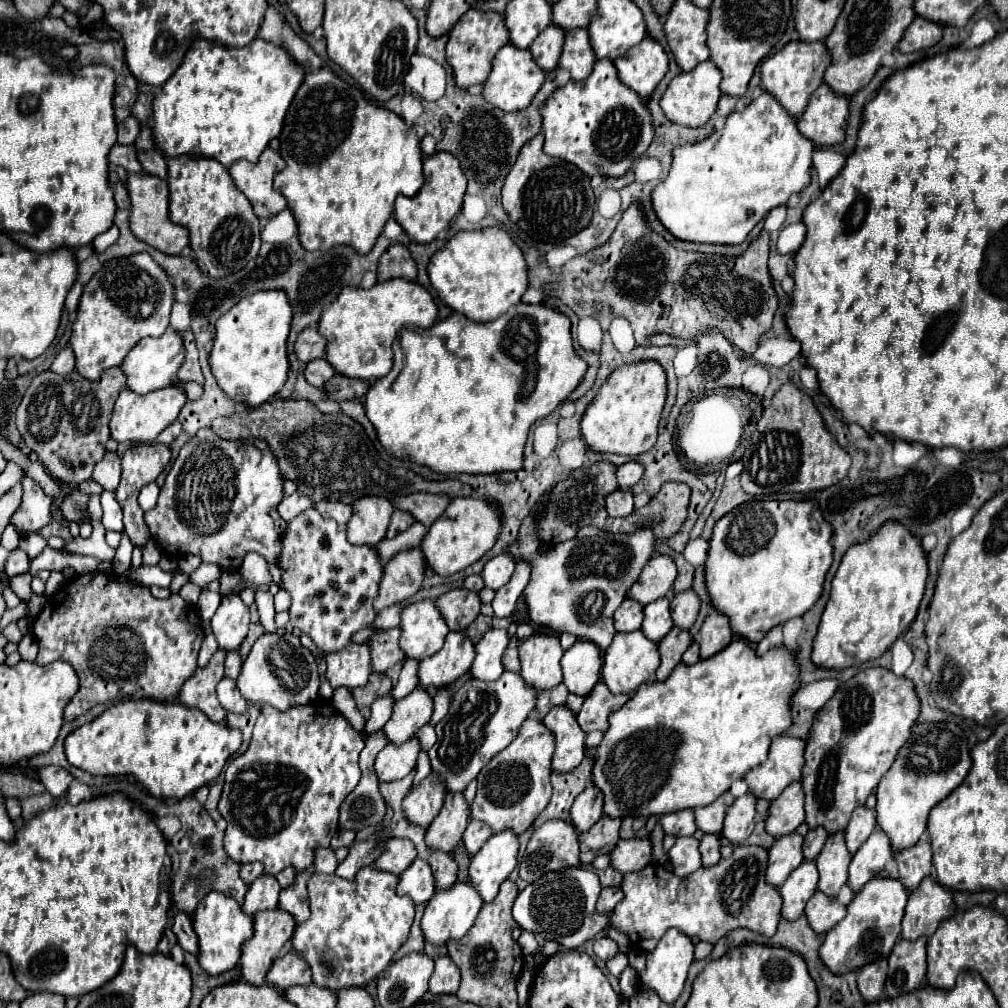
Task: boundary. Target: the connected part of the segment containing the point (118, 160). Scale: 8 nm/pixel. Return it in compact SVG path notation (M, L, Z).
M116 144L112 146L110 154L108 154L108 160L116 166L122 166L126 172L136 172L140 174L142 172L142 166L136 158L136 150L134 146L122 146L122 144Z

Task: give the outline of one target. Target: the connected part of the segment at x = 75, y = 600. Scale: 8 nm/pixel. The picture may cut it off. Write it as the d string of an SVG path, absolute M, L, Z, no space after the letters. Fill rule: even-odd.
M92 572L76 576L72 582L60 588L54 596L46 600L46 606L36 616L32 634L38 642L38 664L50 664L56 660L66 660L74 666L80 688L64 710L64 720L72 722L74 718L86 714L96 704L116 700L116 698L152 698L166 702L180 694L182 684L198 668L198 650L204 640L204 630L200 616L192 604L186 604L178 594L172 594L168 600L158 600L152 596L150 588L122 586L116 574Z

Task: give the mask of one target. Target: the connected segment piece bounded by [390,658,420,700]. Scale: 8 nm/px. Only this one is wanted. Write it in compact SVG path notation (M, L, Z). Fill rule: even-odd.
M410 658L404 660L404 668L400 672L400 680L394 686L394 690L390 692L396 700L406 696L406 694L410 694L418 686L418 666L420 666L418 660L410 660Z

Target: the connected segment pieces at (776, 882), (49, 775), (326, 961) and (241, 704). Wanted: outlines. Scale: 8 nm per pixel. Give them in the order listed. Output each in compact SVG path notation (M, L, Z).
M798 832L776 838L774 846L770 848L770 862L768 862L768 870L766 870L766 880L772 886L780 888L784 884L786 876L804 862L802 842L804 842L804 838Z
M58 766L40 768L40 770L38 770L38 778L40 778L40 782L44 784L46 792L50 792L54 798L62 796L62 794L66 792L68 784L72 782L72 776L70 776L66 770L58 768Z
M374 866L362 868L354 880L344 880L338 878L336 874L314 874L308 880L312 916L310 920L296 926L292 940L294 940L294 950L302 954L310 964L314 984L332 990L364 986L374 978L378 978L378 974L390 964L394 952L406 942L414 920L414 904L410 896L398 896L396 886L398 886L398 876L382 872Z
M224 678L218 684L218 700L226 712L246 712L246 708L248 708L246 698L238 692L236 682L230 678Z

